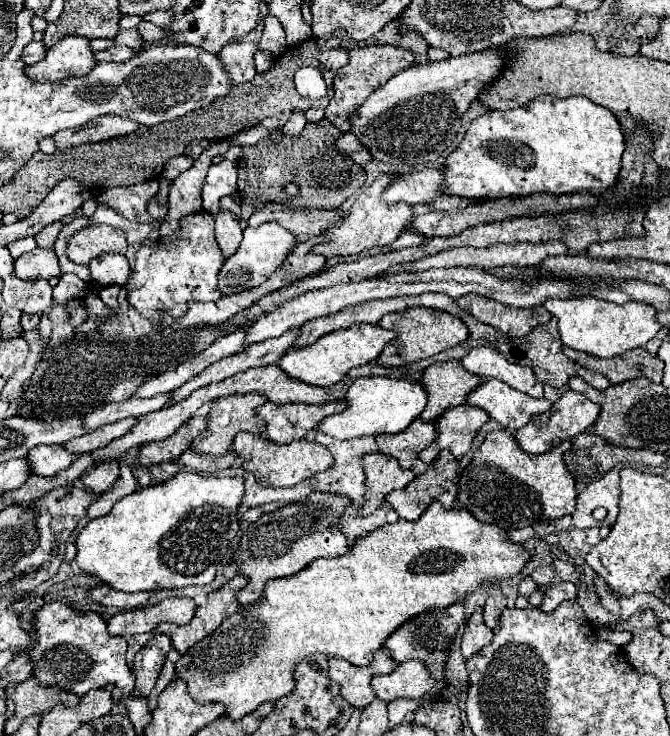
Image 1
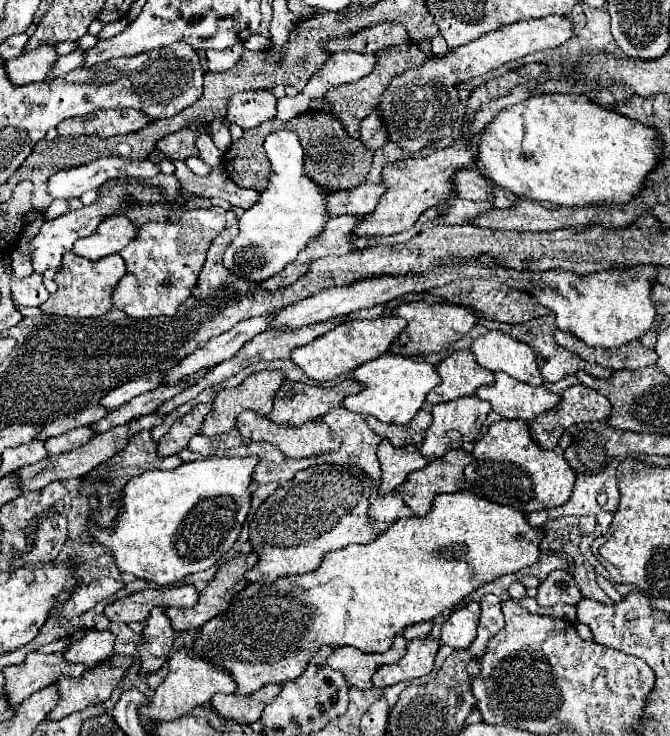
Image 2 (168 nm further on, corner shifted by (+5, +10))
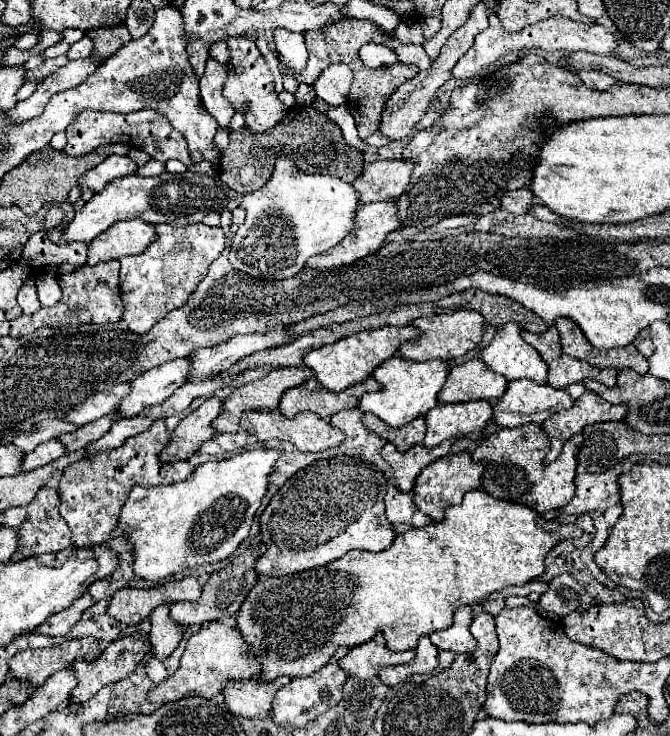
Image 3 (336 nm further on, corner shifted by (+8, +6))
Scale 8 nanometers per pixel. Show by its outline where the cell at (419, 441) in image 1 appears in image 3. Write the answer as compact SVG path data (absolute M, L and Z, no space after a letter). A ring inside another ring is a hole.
M366 412L362 416L362 422L364 422L366 428L370 428L372 432L376 432L386 442L392 442L402 452L406 452L408 448L420 444L424 440L424 434L426 434L426 424L424 424L424 418L422 416L420 418L414 418L412 422L408 422L406 426L400 426L400 428L392 428L388 424L384 424L372 412Z

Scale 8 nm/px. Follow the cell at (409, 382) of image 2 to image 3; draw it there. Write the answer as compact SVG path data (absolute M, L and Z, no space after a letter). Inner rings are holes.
M392 356L382 366L378 366L376 372L372 374L372 378L384 384L384 388L376 394L364 394L360 400L360 410L376 414L390 426L402 426L414 420L416 416L424 416L430 408L438 406L438 392L442 390L450 368L452 364L446 360L412 362L402 356Z

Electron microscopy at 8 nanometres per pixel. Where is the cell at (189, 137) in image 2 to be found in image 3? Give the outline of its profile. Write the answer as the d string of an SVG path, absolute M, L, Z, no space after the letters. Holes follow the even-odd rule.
M144 108L144 110L132 112L132 114L112 114L112 112L84 110L66 128L66 138L68 138L68 142L66 142L64 152L70 154L70 156L82 156L82 154L92 152L98 146L112 144L112 142L122 142L122 144L144 150L154 160L166 162L170 158L176 158L176 160L188 164L188 144L186 144L184 136L170 126L168 118L164 118L160 112L156 112L152 108Z

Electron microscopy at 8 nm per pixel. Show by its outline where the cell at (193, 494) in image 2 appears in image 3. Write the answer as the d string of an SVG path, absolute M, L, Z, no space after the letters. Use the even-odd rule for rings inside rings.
M282 448L250 450L228 460L206 462L198 466L192 478L186 482L154 488L134 486L120 514L120 528L128 538L132 538L134 544L134 574L150 582L164 582L168 576L182 574L188 568L220 562L232 556L232 552L248 538L254 514L260 508L264 494L268 492L268 476L272 474L274 464L282 452Z

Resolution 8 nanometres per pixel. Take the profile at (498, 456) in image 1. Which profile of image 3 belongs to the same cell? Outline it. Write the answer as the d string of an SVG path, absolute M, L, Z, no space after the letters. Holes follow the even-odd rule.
M524 424L518 428L500 428L484 438L472 452L474 460L486 460L486 472L482 476L482 488L494 498L510 500L530 506L538 514L566 506L574 496L574 474L578 444L568 440L556 462L544 464L550 444L542 424Z

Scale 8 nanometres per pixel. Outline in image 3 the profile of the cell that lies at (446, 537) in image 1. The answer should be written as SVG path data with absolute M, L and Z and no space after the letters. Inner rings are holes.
M484 490L466 492L462 504L446 508L444 516L446 518L442 522L412 528L396 536L388 550L352 550L320 568L260 580L242 604L236 622L246 642L250 642L250 650L254 650L262 662L262 680L274 680L284 674L290 678L310 676L334 656L336 648L360 646L372 640L380 630L386 636L388 648L396 652L414 650L420 636L450 628L454 612L460 606L472 606L492 592L508 586L522 586L540 578L546 570L546 554L560 540L580 538L584 534L576 524L546 520L528 506L492 498Z

